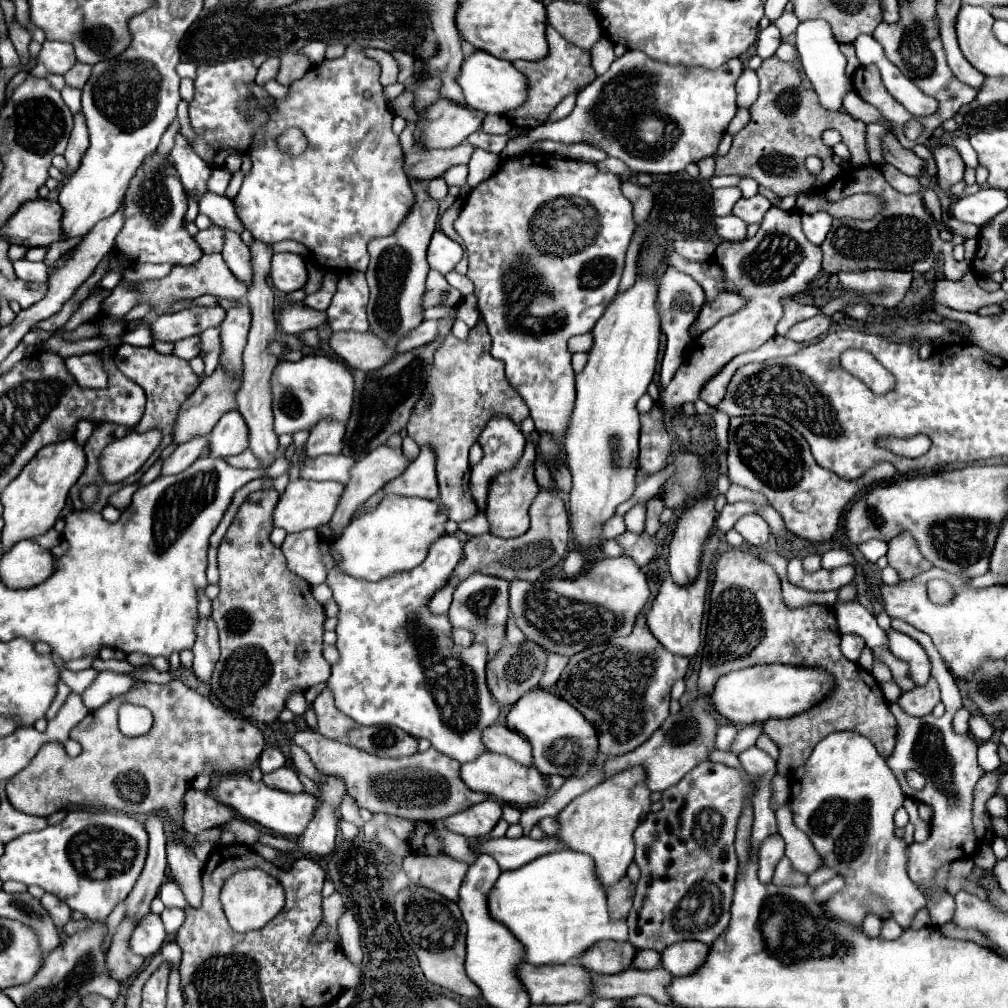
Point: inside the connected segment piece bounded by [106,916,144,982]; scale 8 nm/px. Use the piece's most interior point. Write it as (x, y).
(121, 962)

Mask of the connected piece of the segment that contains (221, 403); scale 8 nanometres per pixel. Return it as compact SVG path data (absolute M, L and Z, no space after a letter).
M216 368L212 376L202 378L196 392L182 404L176 424L174 424L174 444L184 444L192 436L208 436L224 412L236 408L236 392L240 388L240 378L232 378L224 368Z

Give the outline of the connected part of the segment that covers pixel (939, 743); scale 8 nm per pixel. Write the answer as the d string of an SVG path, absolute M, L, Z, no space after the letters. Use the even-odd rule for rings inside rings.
M892 618L892 628L912 636L926 650L930 664L932 664L932 676L940 686L942 702L946 706L946 714L942 718L936 718L932 714L928 714L924 718L916 718L916 716L906 716L906 712L898 704L890 704L890 712L896 718L898 734L896 734L896 750L886 762L892 768L892 772L896 774L906 796L910 796L918 802L930 804L934 808L930 838L924 844L914 842L908 846L908 876L916 884L928 888L928 886L932 886L934 874L940 864L952 862L958 858L966 858L966 856L974 856L974 852L978 850L978 840L976 840L974 828L972 828L972 796L974 796L972 792L974 792L976 782L984 776L984 770L976 762L976 750L978 750L976 740L970 738L968 734L960 736L952 730L952 718L962 708L962 694L960 694L960 688L958 688L954 676L946 668L940 654L936 652L930 636L926 636L924 632L916 630L914 626L910 626L898 618ZM908 770L918 770L926 778L926 786L922 790L914 790L908 786L908 782L906 782Z

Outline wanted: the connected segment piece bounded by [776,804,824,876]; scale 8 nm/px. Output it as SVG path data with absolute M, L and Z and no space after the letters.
M782 804L776 810L776 818L778 818L778 834L786 842L786 856L790 858L792 866L806 876L822 868L824 860L820 860L820 854L812 848L810 838L794 826L790 804Z

